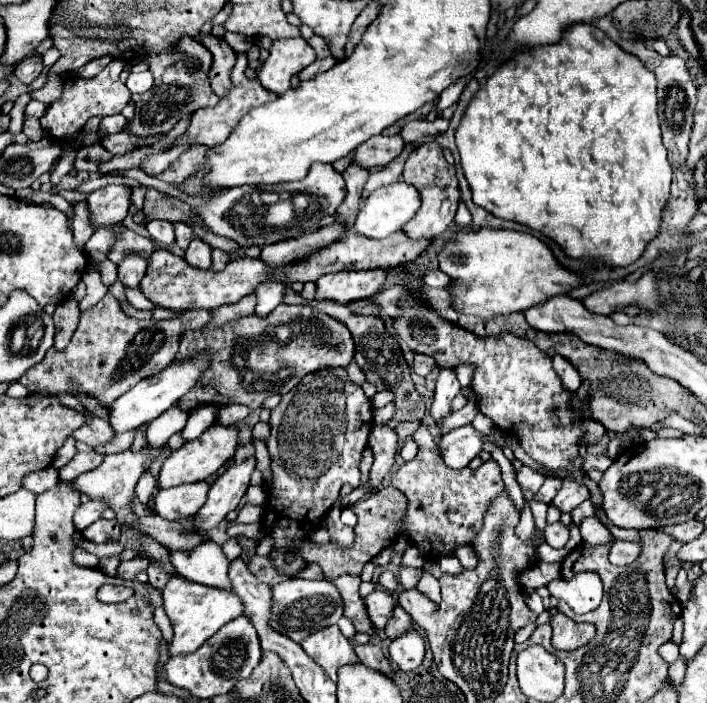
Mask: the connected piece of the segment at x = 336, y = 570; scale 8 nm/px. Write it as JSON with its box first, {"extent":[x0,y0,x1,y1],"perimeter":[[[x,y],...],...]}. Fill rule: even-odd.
{"extent":[295,486,407,580],"perimeter":[[[385,486],[377,492],[373,492],[369,498],[359,500],[353,506],[353,510],[359,518],[357,526],[354,527],[355,539],[353,546],[339,548],[331,542],[329,544],[315,544],[315,542],[309,540],[307,544],[299,544],[299,548],[295,548],[295,552],[303,552],[303,558],[307,562],[319,562],[319,566],[323,568],[327,580],[335,580],[337,576],[343,576],[343,574],[359,576],[367,562],[371,562],[381,550],[395,544],[399,524],[403,522],[405,512],[407,512],[407,496],[403,496],[403,492],[399,492],[395,486]]]}

